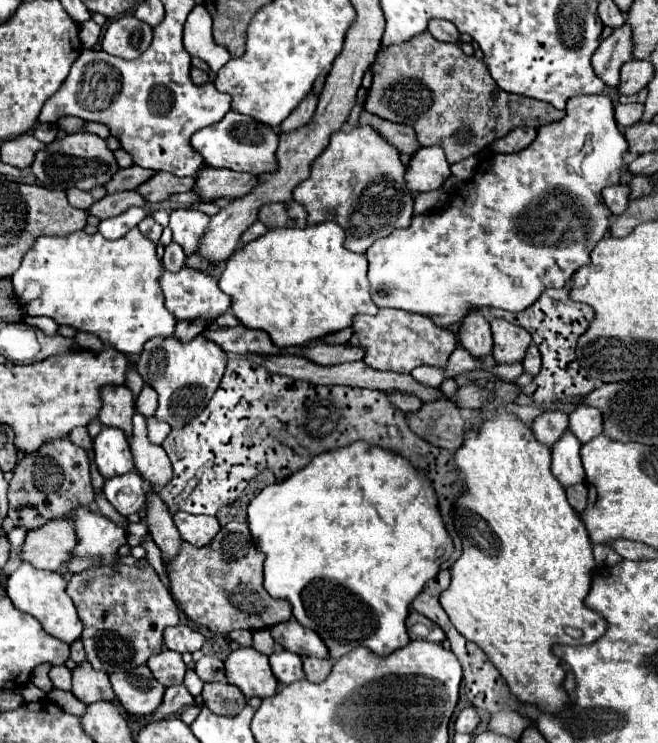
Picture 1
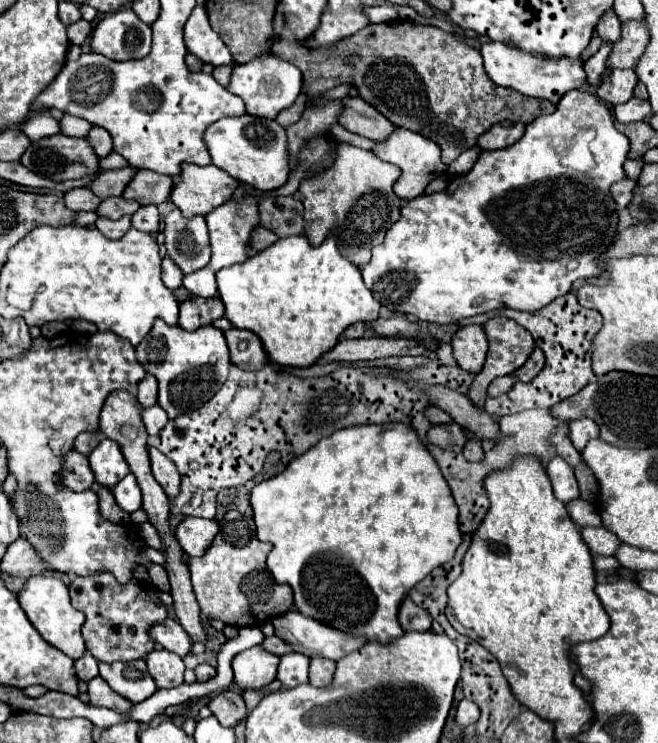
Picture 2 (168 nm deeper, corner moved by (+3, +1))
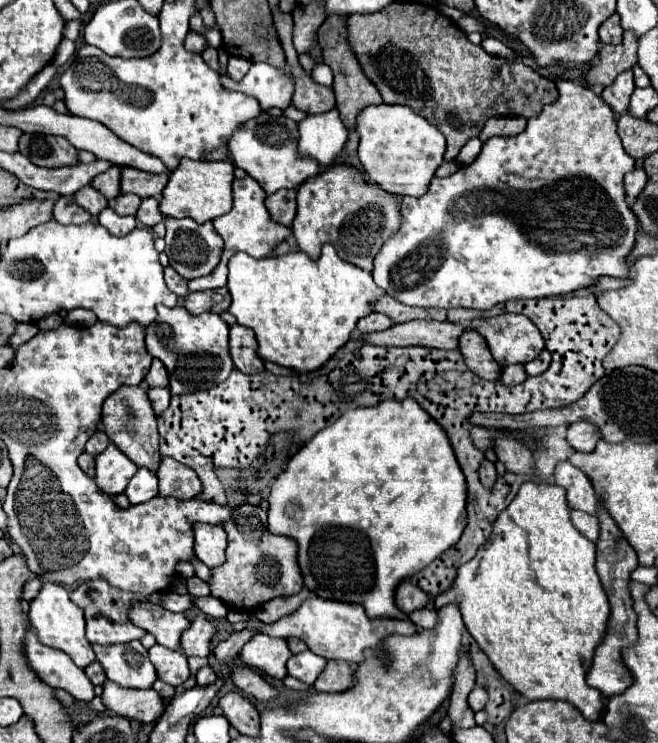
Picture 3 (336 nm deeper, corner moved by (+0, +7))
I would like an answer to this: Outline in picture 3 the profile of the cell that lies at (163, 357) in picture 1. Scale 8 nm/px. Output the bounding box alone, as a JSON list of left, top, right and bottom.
[146,304,234,394]

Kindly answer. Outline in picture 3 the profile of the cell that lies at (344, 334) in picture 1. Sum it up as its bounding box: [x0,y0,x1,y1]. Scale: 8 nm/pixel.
[358,312,394,334]

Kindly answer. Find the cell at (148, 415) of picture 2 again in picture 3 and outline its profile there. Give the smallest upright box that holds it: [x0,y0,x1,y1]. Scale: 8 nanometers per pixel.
[148,388,170,414]

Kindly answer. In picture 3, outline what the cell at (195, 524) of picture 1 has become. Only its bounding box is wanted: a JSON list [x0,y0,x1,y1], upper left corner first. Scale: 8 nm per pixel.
[196,524,226,568]

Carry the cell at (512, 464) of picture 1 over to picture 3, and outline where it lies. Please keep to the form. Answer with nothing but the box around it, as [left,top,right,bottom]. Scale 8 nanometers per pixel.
[434,482,608,720]

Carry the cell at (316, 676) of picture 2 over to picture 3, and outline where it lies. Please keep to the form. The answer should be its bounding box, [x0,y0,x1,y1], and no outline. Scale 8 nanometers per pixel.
[314,660,354,692]

